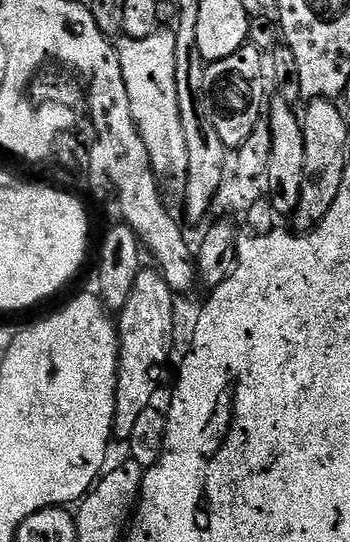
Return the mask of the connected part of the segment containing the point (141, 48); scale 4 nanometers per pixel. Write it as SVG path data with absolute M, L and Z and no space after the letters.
M159 27L157 32L148 34L148 38L132 38L131 36L123 35L116 44L118 57L120 58L120 70L124 70L124 86L128 86L128 102L132 102L132 118L138 127L140 138L144 138L144 146L151 150L162 148L162 152L166 155L166 172L170 176L185 177L188 170L188 142L184 142L184 126L180 122L180 102L176 98L176 34L169 27Z

